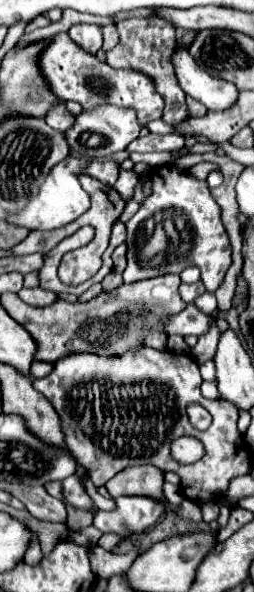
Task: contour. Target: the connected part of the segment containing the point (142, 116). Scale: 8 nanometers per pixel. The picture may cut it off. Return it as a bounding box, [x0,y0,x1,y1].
[38,33,164,125]

